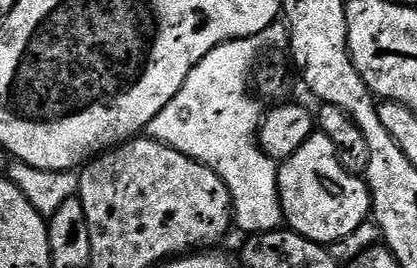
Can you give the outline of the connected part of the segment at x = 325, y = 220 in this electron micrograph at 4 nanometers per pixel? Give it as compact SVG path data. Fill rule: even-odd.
M315 132L303 146L278 167L278 199L282 205L282 217L285 225L313 242L329 244L344 240L351 232L356 232L372 214L370 188L365 177L349 174L336 156L336 144L320 132Z

